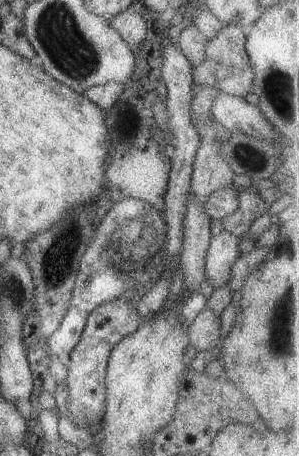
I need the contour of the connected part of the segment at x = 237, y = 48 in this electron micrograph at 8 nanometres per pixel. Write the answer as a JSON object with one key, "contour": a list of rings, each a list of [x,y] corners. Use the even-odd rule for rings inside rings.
{"contour":[[[223,24],[217,36],[205,43],[204,61],[199,66],[191,67],[193,83],[215,87],[231,96],[244,97],[249,93],[253,86],[253,67],[244,47],[245,36],[239,25]]]}

